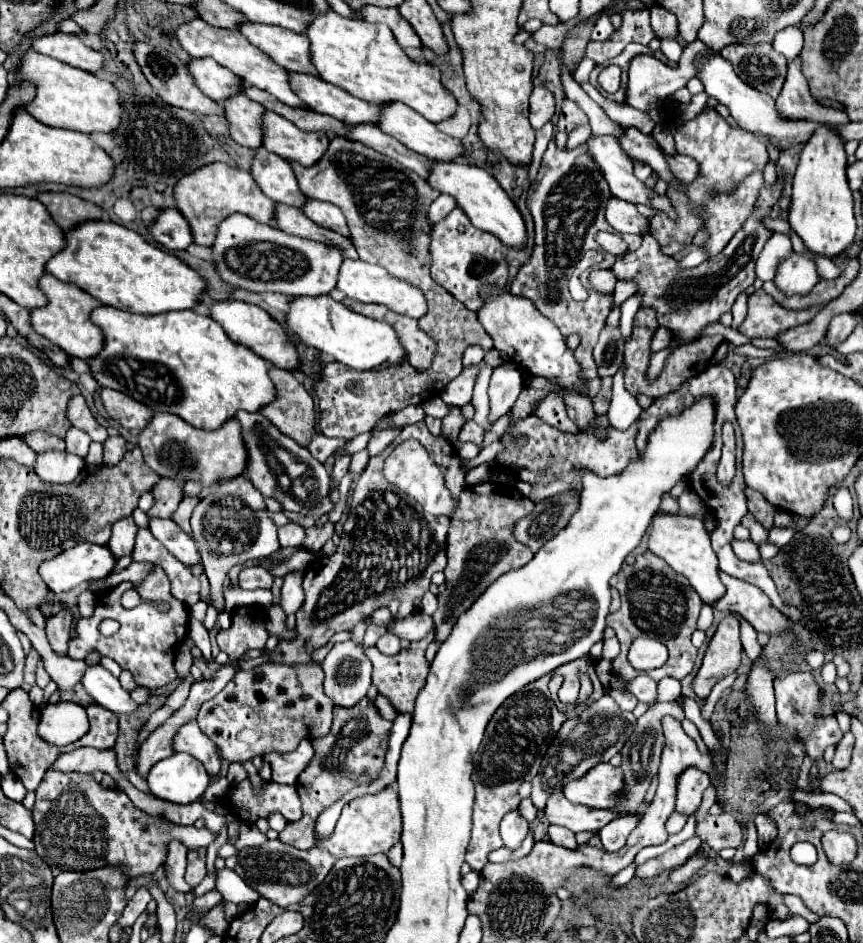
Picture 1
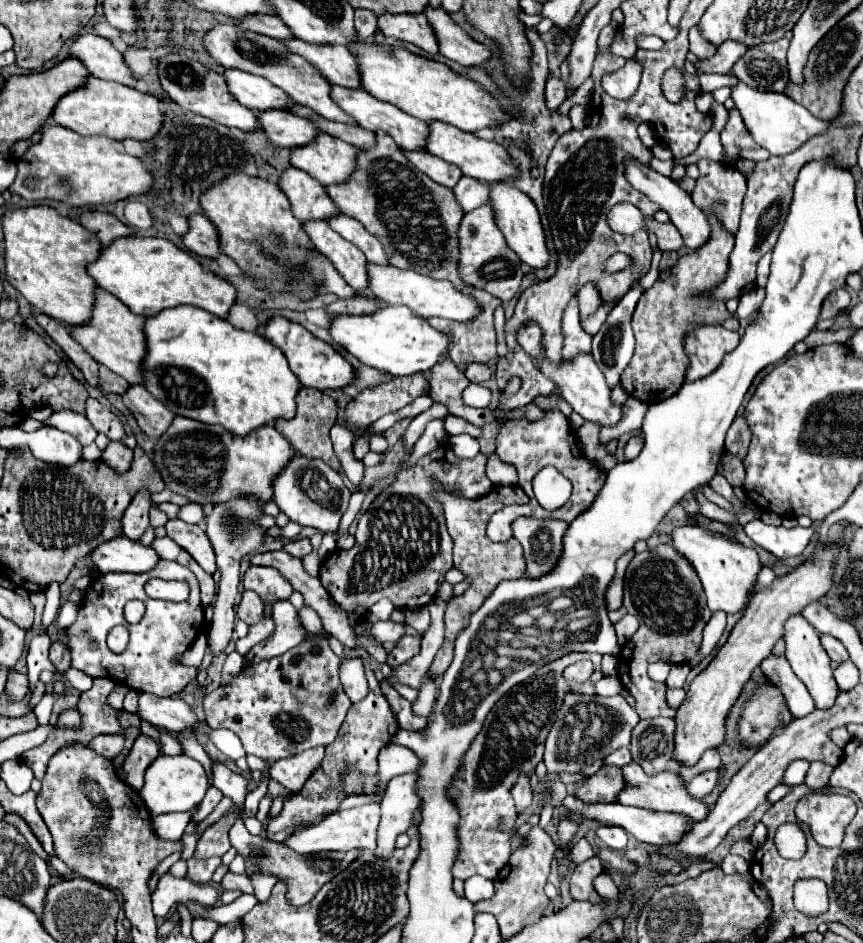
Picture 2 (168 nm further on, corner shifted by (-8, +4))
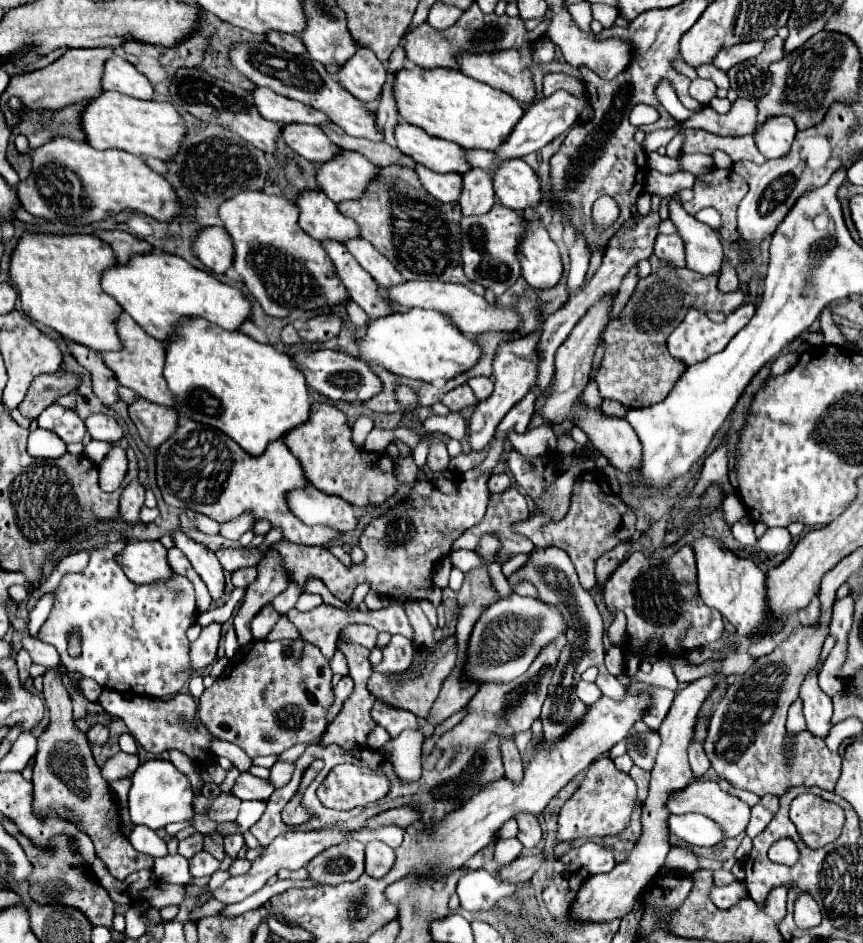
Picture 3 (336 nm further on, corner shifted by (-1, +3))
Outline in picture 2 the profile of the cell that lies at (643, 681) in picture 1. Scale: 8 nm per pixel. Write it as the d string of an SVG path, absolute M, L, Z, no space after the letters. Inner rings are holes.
M656 661L656 663L650 665L650 679L654 679L654 681L666 681L670 669L672 669L670 663L666 663L666 661Z

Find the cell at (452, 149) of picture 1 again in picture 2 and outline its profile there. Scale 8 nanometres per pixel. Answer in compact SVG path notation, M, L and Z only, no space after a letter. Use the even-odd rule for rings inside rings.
M428 121L428 137L426 137L426 147L432 155L458 165L464 175L486 181L486 183L498 183L498 181L506 181L510 177L516 175L516 165L514 161L508 157L506 149L502 145L498 145L496 141L486 141L476 137L474 133L466 133L460 131L448 123L440 123L440 121Z

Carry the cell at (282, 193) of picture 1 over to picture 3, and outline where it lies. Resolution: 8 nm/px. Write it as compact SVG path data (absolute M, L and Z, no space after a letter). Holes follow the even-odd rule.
M305 190L297 198L297 206L301 208L299 226L317 242L333 240L333 242L347 242L359 238L359 224L347 216L343 216L323 192Z

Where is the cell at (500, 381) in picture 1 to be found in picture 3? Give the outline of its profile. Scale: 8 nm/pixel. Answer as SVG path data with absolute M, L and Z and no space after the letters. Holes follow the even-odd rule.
M493 474L489 480L491 492L505 492L511 486L511 478L507 474Z

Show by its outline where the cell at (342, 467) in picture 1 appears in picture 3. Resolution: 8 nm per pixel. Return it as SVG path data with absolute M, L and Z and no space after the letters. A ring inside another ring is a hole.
M359 416L353 424L353 442L355 442L355 446L361 448L371 430L373 430L373 420L367 418L367 416Z

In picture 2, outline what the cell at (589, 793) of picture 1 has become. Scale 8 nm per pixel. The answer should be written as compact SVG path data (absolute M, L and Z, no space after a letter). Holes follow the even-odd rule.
M628 763L622 767L622 775L624 775L624 789L618 793L618 803L624 805L634 805L634 807L646 807L646 809L654 809L654 811L672 811L672 813L684 813L696 821L702 821L708 815L708 807L704 801L692 799L686 791L684 781L680 779L680 775L676 775L674 771L664 771L658 775L646 775L638 763Z

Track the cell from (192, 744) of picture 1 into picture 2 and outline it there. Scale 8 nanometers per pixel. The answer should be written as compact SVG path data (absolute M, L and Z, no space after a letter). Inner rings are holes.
M214 761L212 763L212 783L226 795L230 797L236 805L244 805L246 797L246 779L240 773L230 771L224 763Z

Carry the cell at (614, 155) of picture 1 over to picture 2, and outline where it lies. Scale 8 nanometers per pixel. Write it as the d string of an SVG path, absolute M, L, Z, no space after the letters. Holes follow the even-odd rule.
M632 159L624 161L624 175L626 175L626 181L628 181L634 189L638 189L640 193L644 193L650 201L658 203L660 209L664 209L664 211L670 215L670 221L672 221L672 223L676 225L676 229L680 231L680 235L682 235L682 239L684 239L684 245L686 245L688 249L696 251L700 245L704 245L704 241L706 241L708 235L710 235L710 225L708 225L708 221L706 221L706 215L702 213L702 209L698 209L698 207L694 205L694 201L690 199L690 195L688 195L684 189L680 189L680 187L676 185L676 181L672 181L670 177L660 175L658 171L654 171L654 169L648 167L648 165L642 165L642 163L638 163L638 161L634 163Z

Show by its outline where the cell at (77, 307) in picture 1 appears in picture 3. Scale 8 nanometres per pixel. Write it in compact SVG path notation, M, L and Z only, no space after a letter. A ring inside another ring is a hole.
M121 314L121 318L117 320L117 328L119 328L119 338L123 342L123 350L121 352L109 352L103 354L105 364L117 374L117 380L121 386L127 386L131 390L135 390L141 398L173 408L175 396L171 394L171 390L167 388L167 382L163 378L163 366L165 366L165 344L155 340L153 336L149 336L129 314Z

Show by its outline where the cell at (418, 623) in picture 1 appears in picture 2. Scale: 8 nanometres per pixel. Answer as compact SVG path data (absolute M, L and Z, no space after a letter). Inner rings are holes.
M388 619L388 621L378 621L378 623L374 623L374 627L372 627L372 635L378 637L384 645L394 645L394 643L404 635L406 627L408 627L406 621L402 621L402 623L396 623L396 621L392 621L392 619Z

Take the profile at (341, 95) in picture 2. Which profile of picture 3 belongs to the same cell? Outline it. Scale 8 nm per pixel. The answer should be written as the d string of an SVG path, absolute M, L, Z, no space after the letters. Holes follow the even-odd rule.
M407 122L397 124L395 128L395 140L399 144L399 150L413 156L417 164L427 166L433 172L457 172L457 174L467 174L471 170L471 164L467 162L465 148L449 142L449 140L439 140L425 130L417 126L409 126Z

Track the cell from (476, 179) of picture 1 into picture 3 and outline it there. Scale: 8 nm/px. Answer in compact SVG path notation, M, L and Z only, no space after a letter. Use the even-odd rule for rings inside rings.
M527 220L529 232L519 246L519 262L523 268L523 278L531 288L547 290L559 284L563 276L563 262L555 242L549 238L547 230Z

